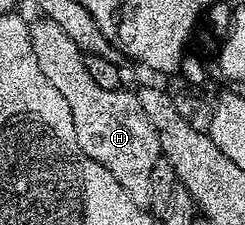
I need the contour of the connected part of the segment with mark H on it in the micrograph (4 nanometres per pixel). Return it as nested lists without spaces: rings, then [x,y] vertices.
[[[40,17],[28,28],[30,45],[34,45],[34,57],[38,57],[38,69],[46,73],[46,81],[66,97],[66,105],[70,105],[70,113],[74,117],[74,134],[78,137],[78,145],[82,145],[82,153],[94,161],[98,161],[130,193],[130,201],[145,209],[151,208],[154,188],[151,181],[151,170],[161,157],[160,142],[154,125],[150,125],[150,117],[146,117],[146,109],[142,109],[142,101],[138,101],[136,91],[125,89],[102,89],[90,77],[84,64],[86,55],[53,19]]]

